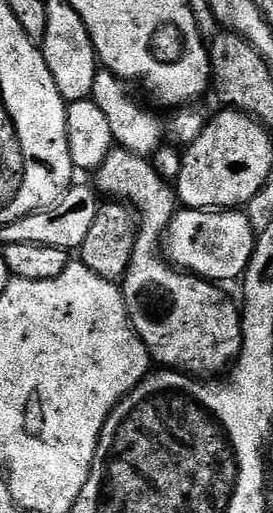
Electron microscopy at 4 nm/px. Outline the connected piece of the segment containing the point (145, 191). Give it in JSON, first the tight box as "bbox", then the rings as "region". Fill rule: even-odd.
{"bbox":[96,149,242,377],"region":[[[121,149],[108,153],[108,157],[98,167],[96,178],[97,190],[103,196],[121,201],[136,212],[138,239],[134,243],[128,269],[120,280],[120,290],[126,312],[130,314],[130,323],[134,332],[142,338],[143,345],[150,350],[151,360],[163,368],[177,369],[195,377],[214,377],[225,372],[237,360],[242,348],[242,317],[235,300],[233,303],[222,296],[223,288],[219,284],[181,270],[164,258],[160,248],[164,243],[166,227],[176,210],[175,188],[158,174],[149,158]]]}

